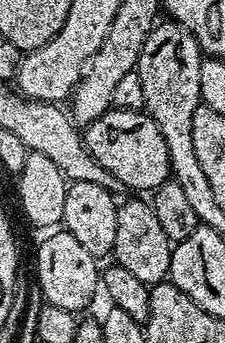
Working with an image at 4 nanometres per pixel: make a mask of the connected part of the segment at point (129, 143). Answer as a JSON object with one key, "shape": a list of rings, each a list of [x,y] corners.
{"shape":[[[116,108],[101,113],[93,123],[82,129],[83,144],[101,167],[127,188],[160,188],[172,175],[169,150],[157,122],[146,111]]]}

